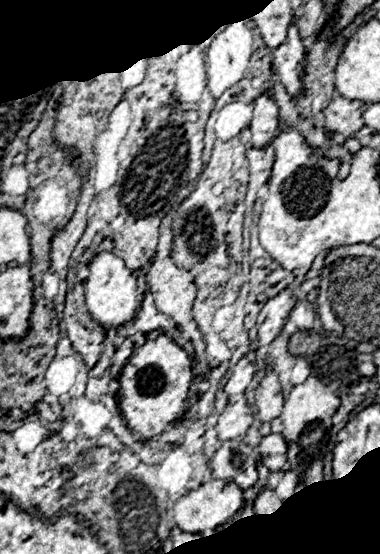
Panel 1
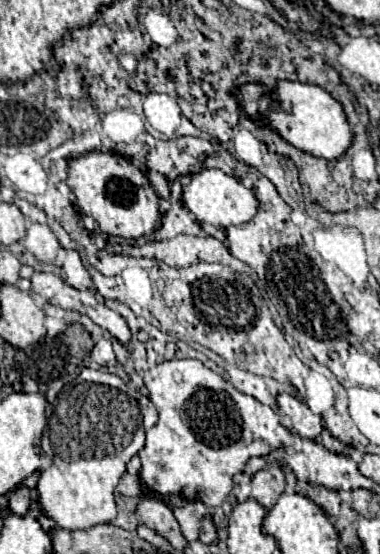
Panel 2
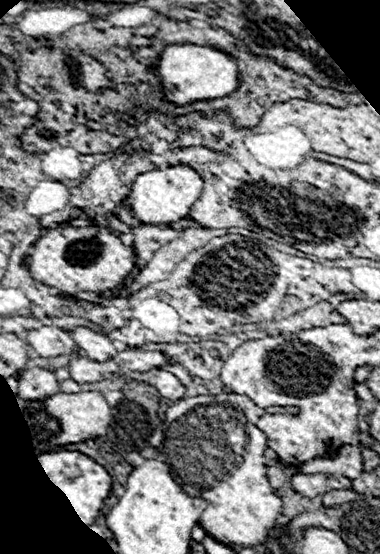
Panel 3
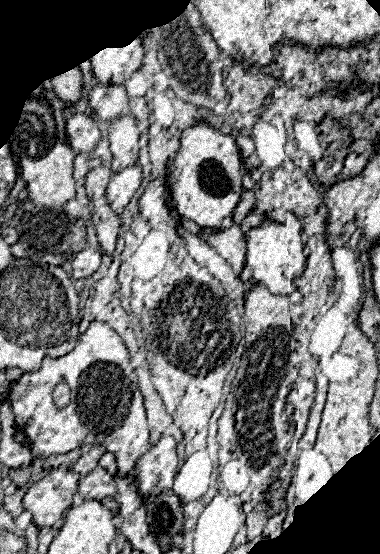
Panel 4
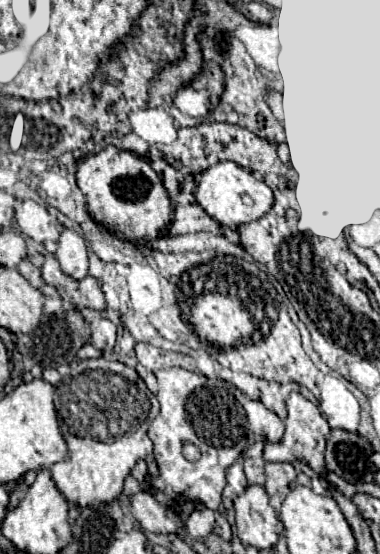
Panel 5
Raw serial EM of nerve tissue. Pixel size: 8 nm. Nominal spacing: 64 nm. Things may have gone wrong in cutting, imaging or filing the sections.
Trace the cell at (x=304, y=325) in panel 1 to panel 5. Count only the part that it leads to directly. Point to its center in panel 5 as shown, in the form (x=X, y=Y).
(x=104, y=332)

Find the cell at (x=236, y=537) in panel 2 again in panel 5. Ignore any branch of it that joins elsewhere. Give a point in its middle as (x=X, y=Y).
(x=256, y=519)

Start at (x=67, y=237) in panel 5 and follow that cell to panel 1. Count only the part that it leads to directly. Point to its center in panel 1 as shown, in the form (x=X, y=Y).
(x=242, y=374)

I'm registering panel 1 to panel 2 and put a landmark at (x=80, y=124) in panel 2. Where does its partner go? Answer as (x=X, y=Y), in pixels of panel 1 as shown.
(x=105, y=445)

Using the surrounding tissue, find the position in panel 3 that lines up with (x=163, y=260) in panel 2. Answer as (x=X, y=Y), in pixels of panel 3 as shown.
(x=158, y=281)

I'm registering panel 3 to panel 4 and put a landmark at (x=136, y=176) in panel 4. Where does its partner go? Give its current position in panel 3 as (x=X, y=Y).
(x=79, y=327)

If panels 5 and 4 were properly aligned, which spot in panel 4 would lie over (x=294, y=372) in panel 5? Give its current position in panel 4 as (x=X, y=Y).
(x=190, y=425)

